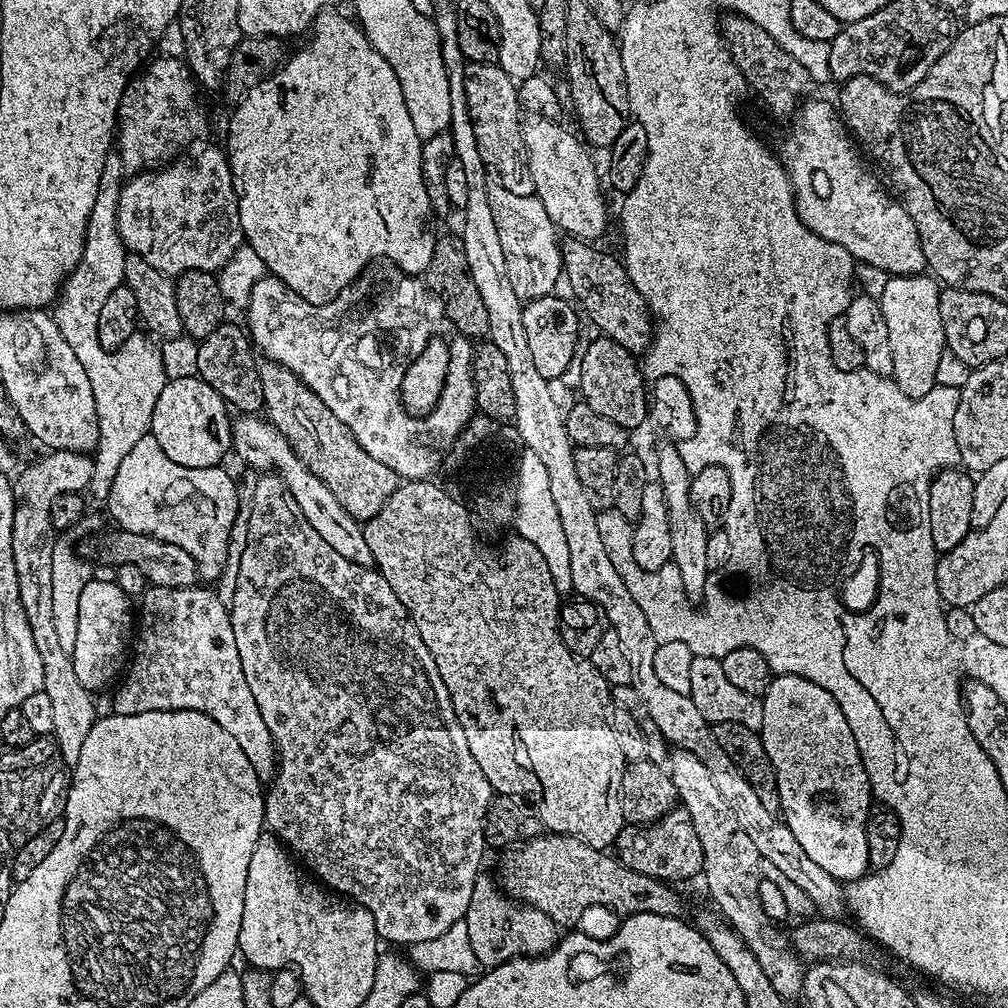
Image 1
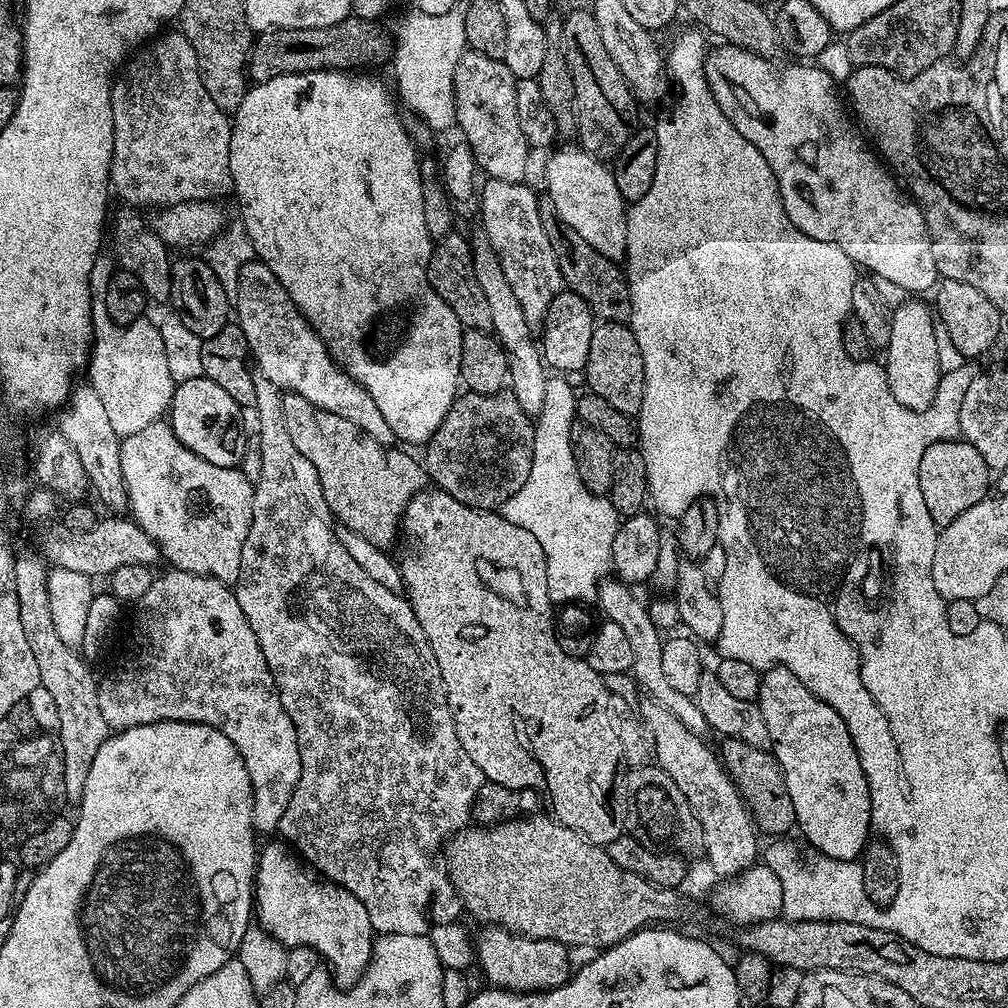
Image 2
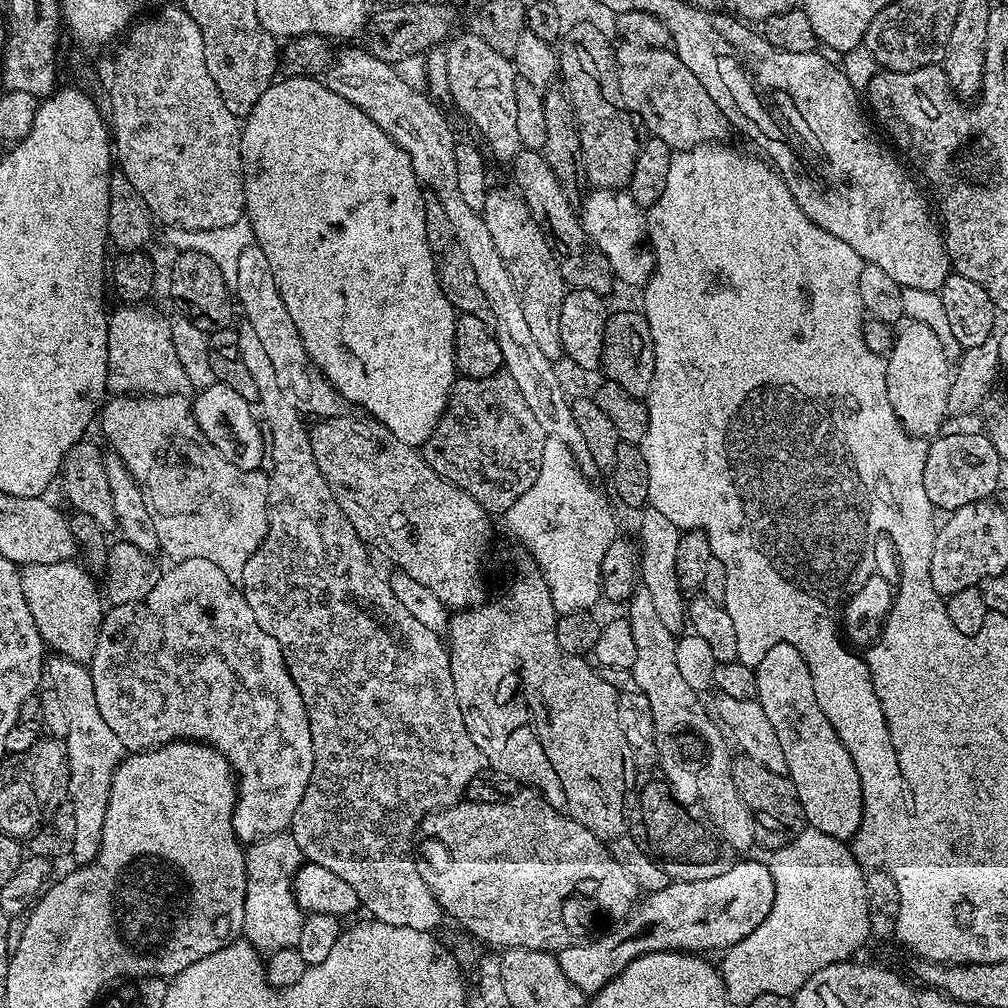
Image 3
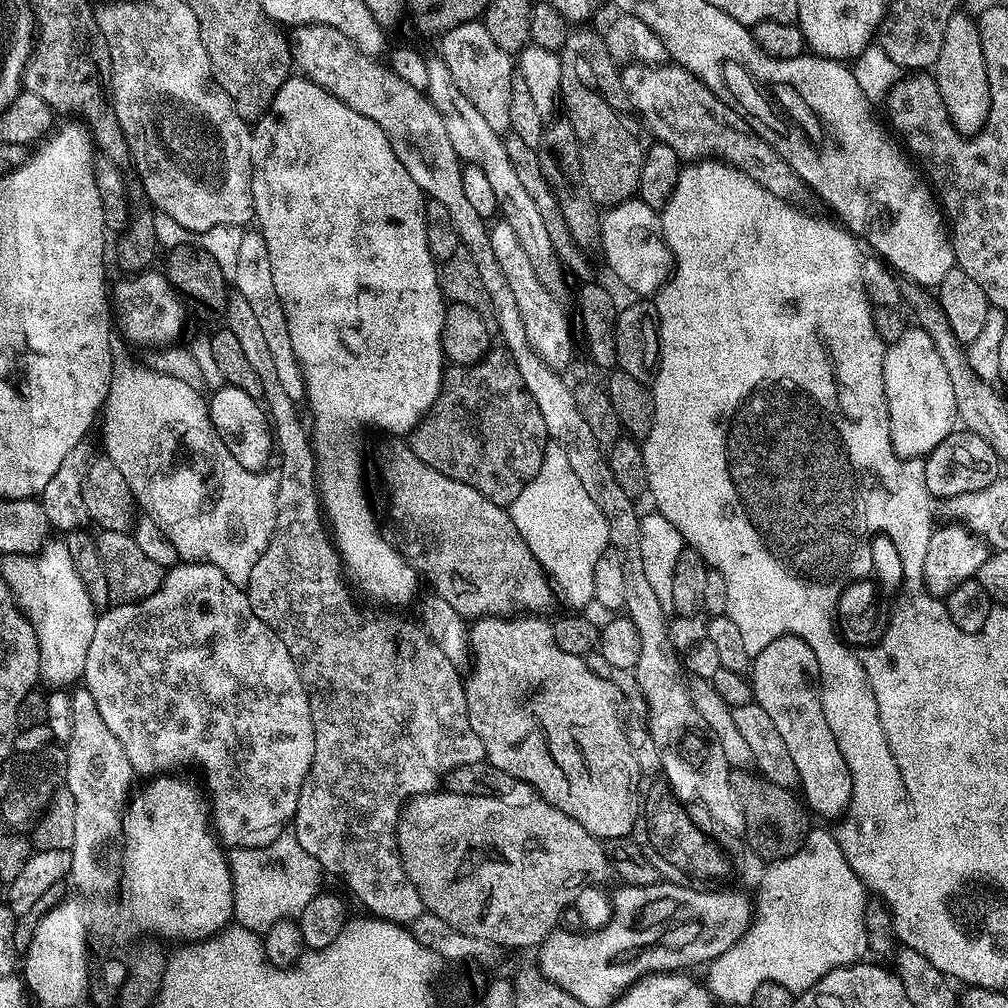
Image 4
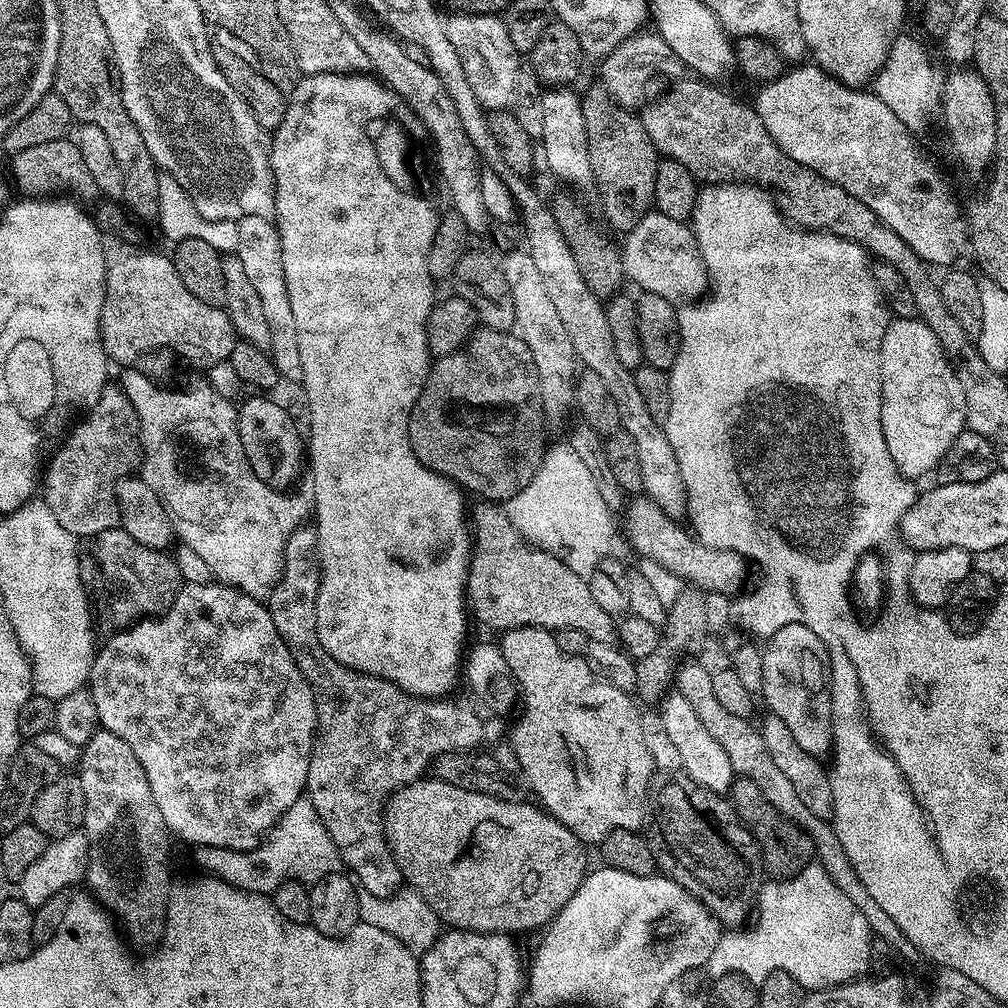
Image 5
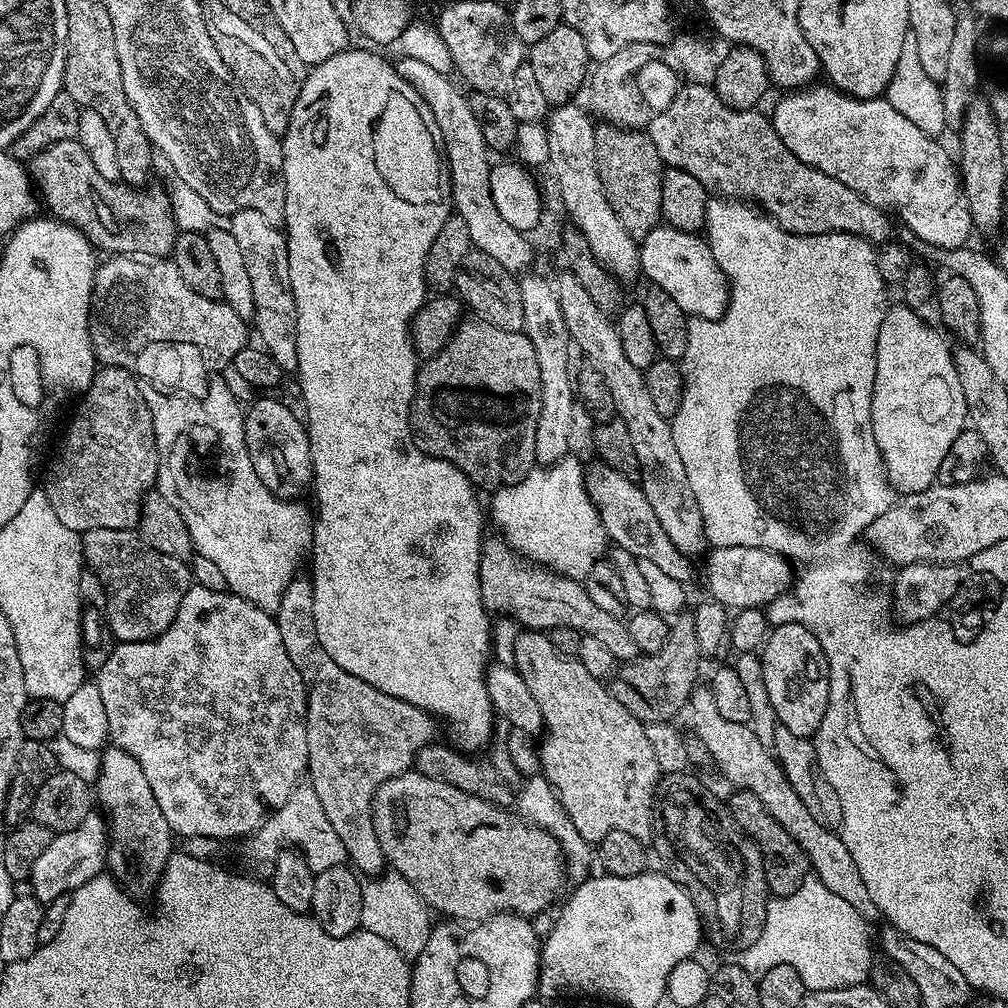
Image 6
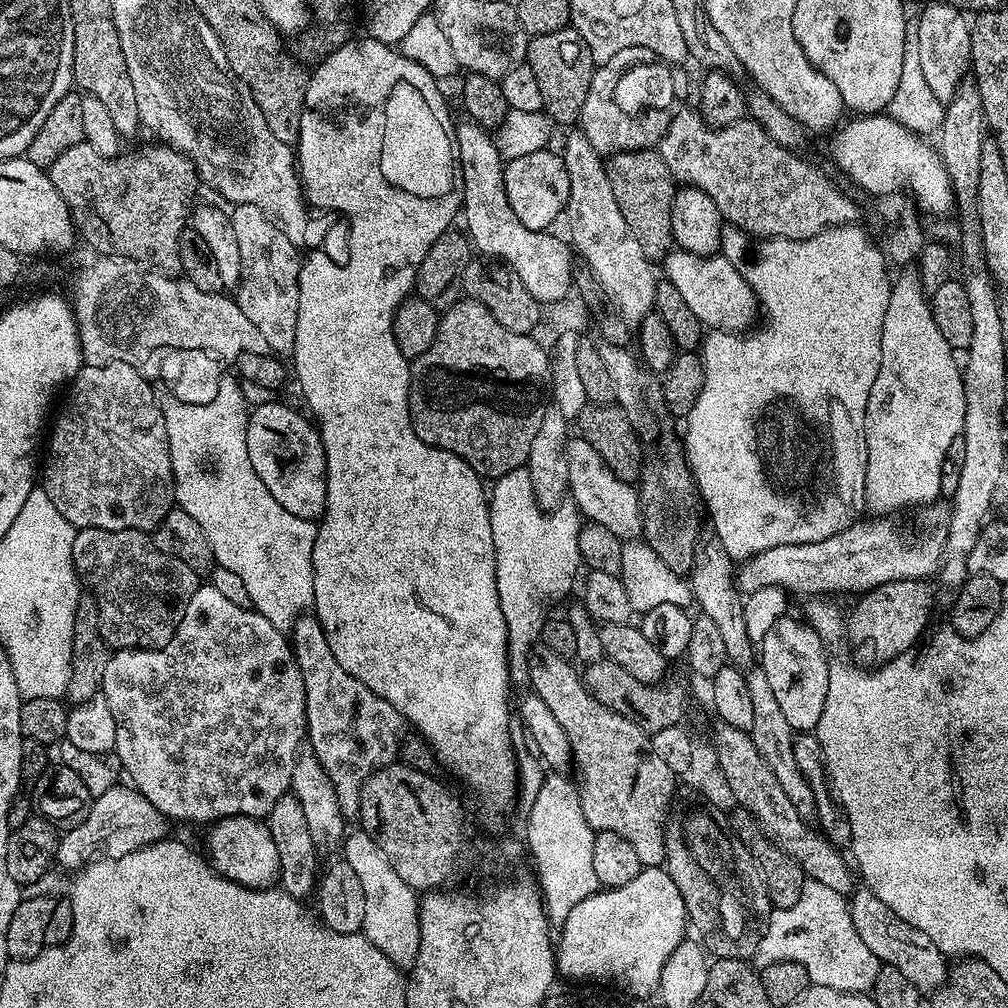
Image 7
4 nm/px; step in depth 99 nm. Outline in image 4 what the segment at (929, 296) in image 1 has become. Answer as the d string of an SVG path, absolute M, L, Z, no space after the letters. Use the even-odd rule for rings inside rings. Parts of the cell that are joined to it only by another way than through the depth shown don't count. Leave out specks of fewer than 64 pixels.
M908 326L897 341L885 347L884 393L888 403L890 438L894 450L901 458L928 457L934 448L957 427L954 386L950 386L950 374L946 374L946 366L942 366L942 358L938 355L934 342L930 342L930 334L923 332L919 326Z

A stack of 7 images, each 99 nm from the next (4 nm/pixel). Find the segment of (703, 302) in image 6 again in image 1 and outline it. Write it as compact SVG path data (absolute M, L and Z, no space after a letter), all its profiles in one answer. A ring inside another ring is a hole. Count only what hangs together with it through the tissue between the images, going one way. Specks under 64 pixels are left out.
M535 118L523 125L528 151L528 177L534 178L534 195L540 199L542 206L546 206L546 214L550 214L561 233L585 242L596 242L608 228L608 208L600 193L602 176L596 173L589 145L575 131L572 133L562 125L554 120Z

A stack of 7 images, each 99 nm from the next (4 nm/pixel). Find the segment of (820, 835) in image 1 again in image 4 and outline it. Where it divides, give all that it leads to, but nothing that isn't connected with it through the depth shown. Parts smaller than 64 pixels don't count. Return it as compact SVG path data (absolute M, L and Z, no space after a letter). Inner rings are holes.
M801 636L770 641L750 664L752 699L770 714L774 727L786 742L786 750L790 750L790 758L794 758L794 766L800 768L801 787L808 791L807 807L815 815L817 812L836 818L850 802L852 779L820 701L819 675L818 658Z

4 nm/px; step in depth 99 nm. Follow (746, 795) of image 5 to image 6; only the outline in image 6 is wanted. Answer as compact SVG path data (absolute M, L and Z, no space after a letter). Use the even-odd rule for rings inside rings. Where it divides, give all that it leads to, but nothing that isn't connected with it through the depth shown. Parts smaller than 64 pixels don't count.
M743 790L731 794L733 796L726 800L727 810L732 815L732 823L758 846L764 859L769 893L773 897L794 894L810 876L806 850L802 850L802 846L798 846L798 842L794 842L794 838L786 834L786 829L776 821L774 814L770 814L770 810L766 810L766 806L762 806L762 801L757 796Z

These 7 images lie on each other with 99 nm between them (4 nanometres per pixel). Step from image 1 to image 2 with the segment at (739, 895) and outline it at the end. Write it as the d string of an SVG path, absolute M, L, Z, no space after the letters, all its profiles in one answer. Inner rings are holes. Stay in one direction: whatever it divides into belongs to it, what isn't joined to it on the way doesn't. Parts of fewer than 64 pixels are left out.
M648 702L644 712L642 711L642 720L643 723L648 725L648 729L651 730L654 738L654 746L656 747L655 763L664 771L664 775L670 777L674 782L674 786L678 786L678 790L682 790L686 802L692 807L692 812L702 826L702 834L704 835L702 852L703 855L708 855L709 866L720 875L720 878L739 876L741 872L757 863L756 836L758 837L758 829L752 823L752 814L749 812L744 799L740 797L740 792L733 784L732 777L728 775L728 771L719 755L714 751L713 745L711 748L704 736L695 736L686 726L682 726L682 722L678 717L670 714L670 710L666 710L661 704Z

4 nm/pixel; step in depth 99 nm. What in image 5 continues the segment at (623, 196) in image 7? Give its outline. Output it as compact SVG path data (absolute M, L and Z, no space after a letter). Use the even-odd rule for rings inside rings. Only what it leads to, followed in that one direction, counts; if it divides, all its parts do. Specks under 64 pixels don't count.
M593 82L585 92L582 92L580 105L582 106L582 122L586 122L586 146L590 154L590 170L592 171L591 183L596 184L596 192L600 195L600 208L605 216L603 219L609 229L617 228L620 234L627 234L644 217L645 212L653 207L654 178L658 174L662 157L657 152L650 134L646 134L644 123L640 121L639 115L617 104L608 95L603 84Z

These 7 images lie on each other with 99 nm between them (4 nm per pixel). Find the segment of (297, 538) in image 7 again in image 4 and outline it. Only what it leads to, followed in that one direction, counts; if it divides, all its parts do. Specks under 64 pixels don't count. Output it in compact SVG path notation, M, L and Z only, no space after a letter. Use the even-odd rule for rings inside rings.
M124 356L113 359L112 377L110 378L110 390L106 394L106 402L102 409L102 424L104 420L104 452L103 455L122 473L122 478L126 478L126 486L130 486L133 500L137 501L141 509L144 508L149 517L160 525L160 529L174 542L178 550L181 561L195 562L197 564L212 564L218 570L222 570L229 578L230 582L241 586L247 585L250 578L250 572L254 570L254 564L262 558L268 543L272 541L272 535L276 529L276 516L280 513L280 507L276 501L277 485L267 480L267 475L251 472L230 454L226 442L220 436L219 430L216 429L212 416L208 413L209 401L202 397L201 389L185 384L178 380L176 376L171 376L167 370L155 372L152 368L147 368L144 364L139 364L136 360Z

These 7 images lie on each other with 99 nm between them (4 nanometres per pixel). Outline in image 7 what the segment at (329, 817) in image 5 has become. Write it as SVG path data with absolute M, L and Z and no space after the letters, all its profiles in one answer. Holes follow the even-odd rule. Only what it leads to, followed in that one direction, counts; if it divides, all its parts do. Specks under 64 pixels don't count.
M305 614L296 619L290 633L290 643L296 665L304 679L307 741L334 786L342 815L345 818L359 817L360 788L364 779L377 768L393 763L401 751L400 735L406 729L404 715L394 710L386 698L378 698L374 690L362 686L354 674L346 674L346 670L338 666L338 658L334 658L326 642L326 634L315 615Z

